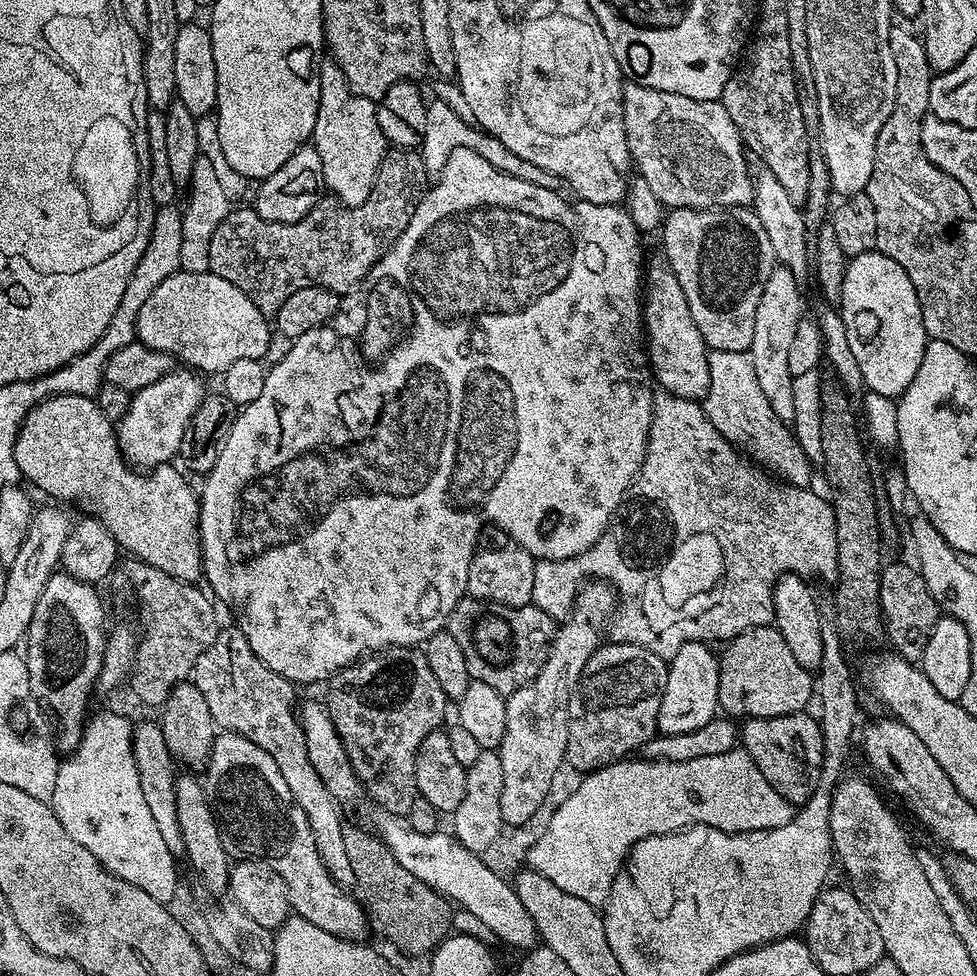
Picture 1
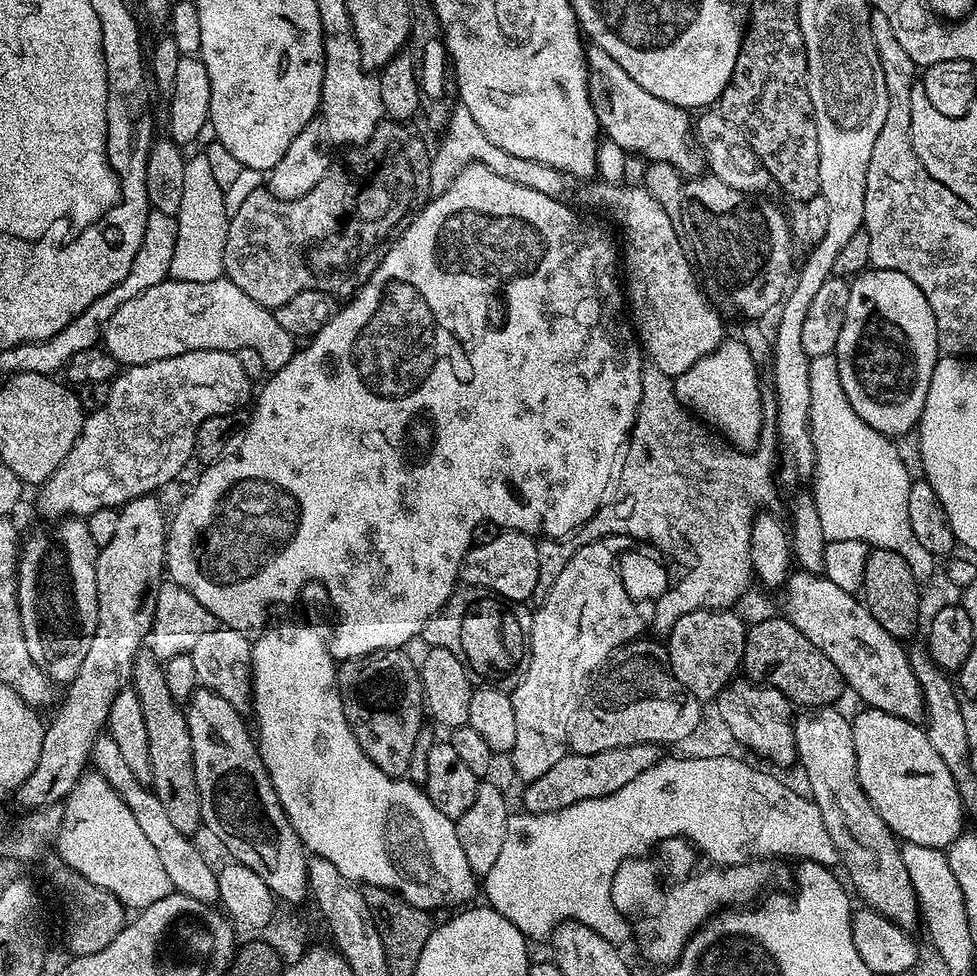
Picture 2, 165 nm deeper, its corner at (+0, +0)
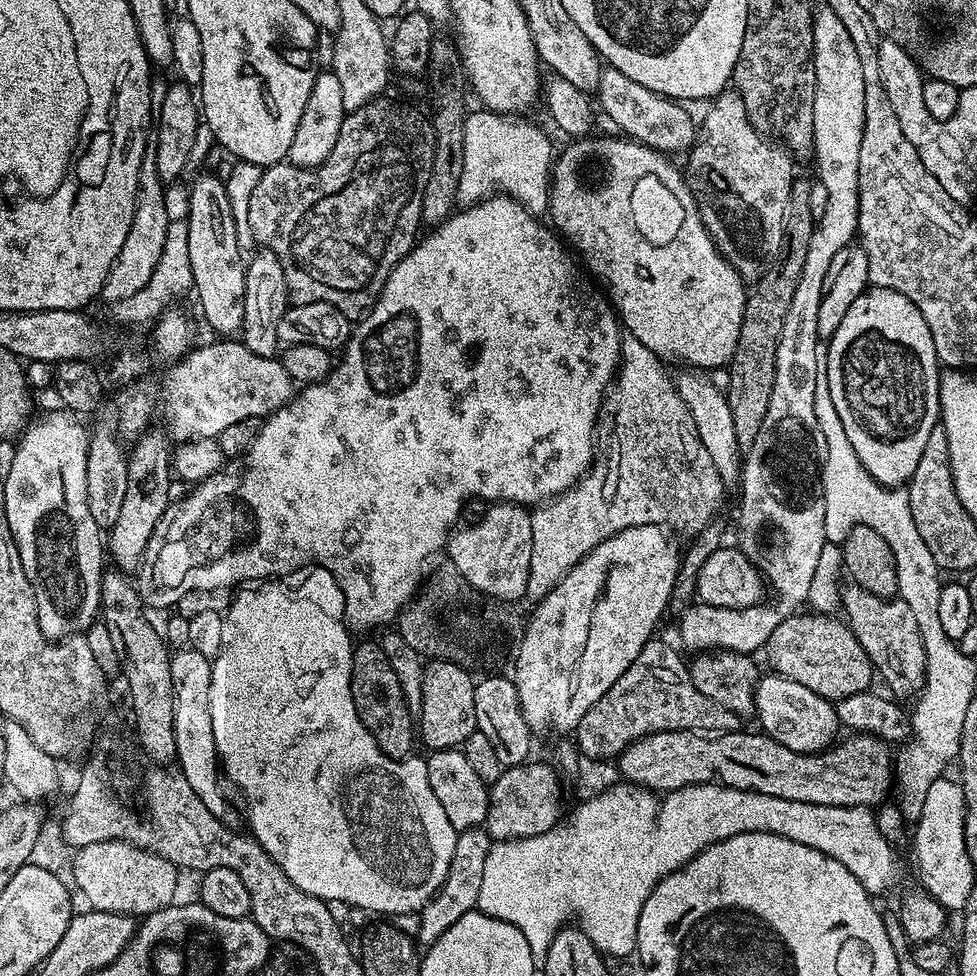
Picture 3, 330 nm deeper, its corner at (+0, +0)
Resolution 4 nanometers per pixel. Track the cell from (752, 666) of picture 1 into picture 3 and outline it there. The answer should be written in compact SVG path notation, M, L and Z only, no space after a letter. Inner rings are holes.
M832 614L800 615L787 616L782 622L778 622L778 627L770 634L767 644L762 649L763 655L768 655L768 664L772 667L769 669L775 675L790 678L790 682L799 682L800 685L806 686L806 690L814 690L814 694L833 702L859 692L869 691L873 687L874 669L866 650L862 650L858 638L854 638L854 634L849 630L847 623Z

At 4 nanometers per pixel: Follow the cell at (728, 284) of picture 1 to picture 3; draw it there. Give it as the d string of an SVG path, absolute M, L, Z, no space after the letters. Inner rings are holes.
M725 90L711 101L712 109L702 120L702 132L708 137L697 139L688 156L686 179L688 189L698 206L698 214L715 242L716 249L726 258L728 265L744 279L745 285L752 286L766 274L772 260L782 246L783 216L786 214L787 200L794 179L792 173L793 157L787 148L779 142L773 142L763 136L752 125L746 114L746 106L740 95L734 90Z

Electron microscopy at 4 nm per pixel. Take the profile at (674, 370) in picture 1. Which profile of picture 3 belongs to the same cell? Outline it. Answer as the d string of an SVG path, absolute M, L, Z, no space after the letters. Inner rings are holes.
M589 134L568 142L561 152L559 149L552 165L548 198L551 223L578 256L580 251L579 259L586 268L588 263L587 271L602 285L627 335L638 338L642 346L665 361L681 360L692 370L723 369L731 362L742 330L744 279L716 249L681 169L679 172L665 153L615 135Z

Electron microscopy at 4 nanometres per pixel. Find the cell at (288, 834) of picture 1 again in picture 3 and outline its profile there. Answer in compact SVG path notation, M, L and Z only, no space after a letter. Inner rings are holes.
M191 646L177 648L171 653L170 682L174 694L174 742L178 771L190 782L194 794L202 798L206 810L214 814L223 824L235 825L236 812L224 797L225 785L222 783L222 769L218 763L214 746L214 726L210 722L210 678L212 662L206 654L198 654Z

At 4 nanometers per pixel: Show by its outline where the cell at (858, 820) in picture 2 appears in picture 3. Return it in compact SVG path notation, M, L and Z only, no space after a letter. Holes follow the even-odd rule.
M761 675L756 684L754 716L760 719L759 727L764 735L795 752L822 752L831 748L837 739L838 721L833 701L814 694L814 690L806 690L799 682L790 682L790 678Z

